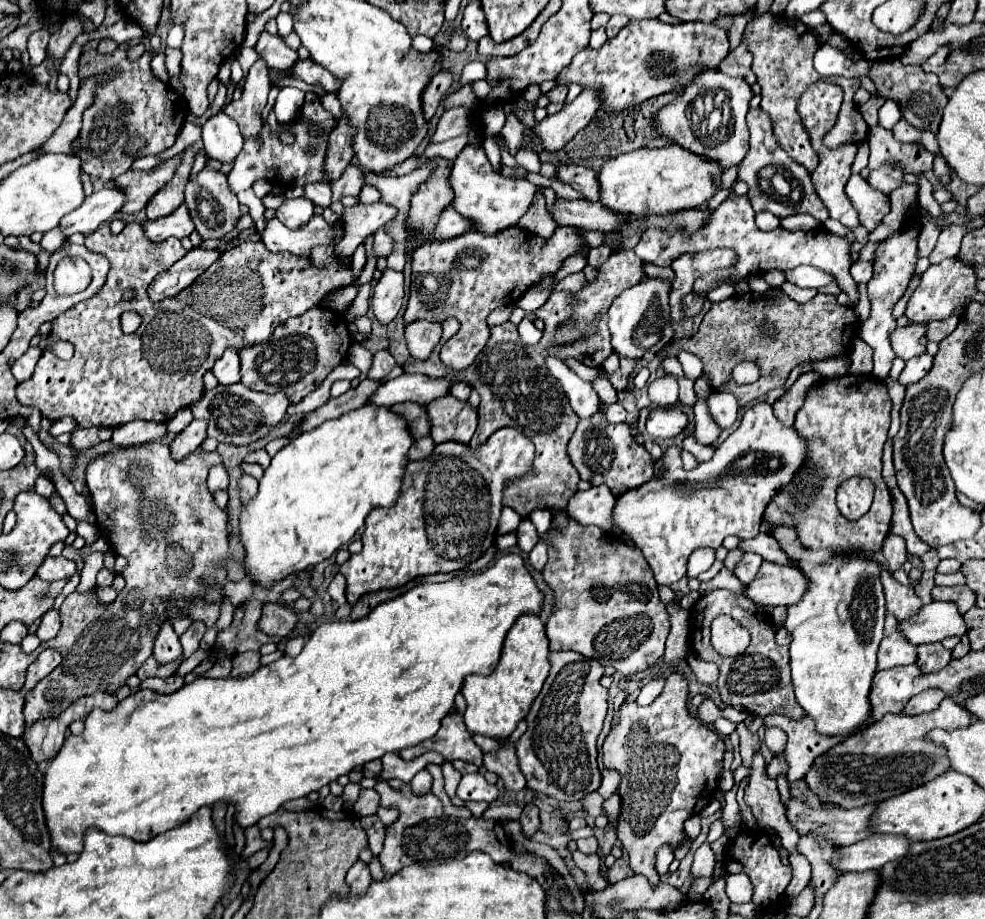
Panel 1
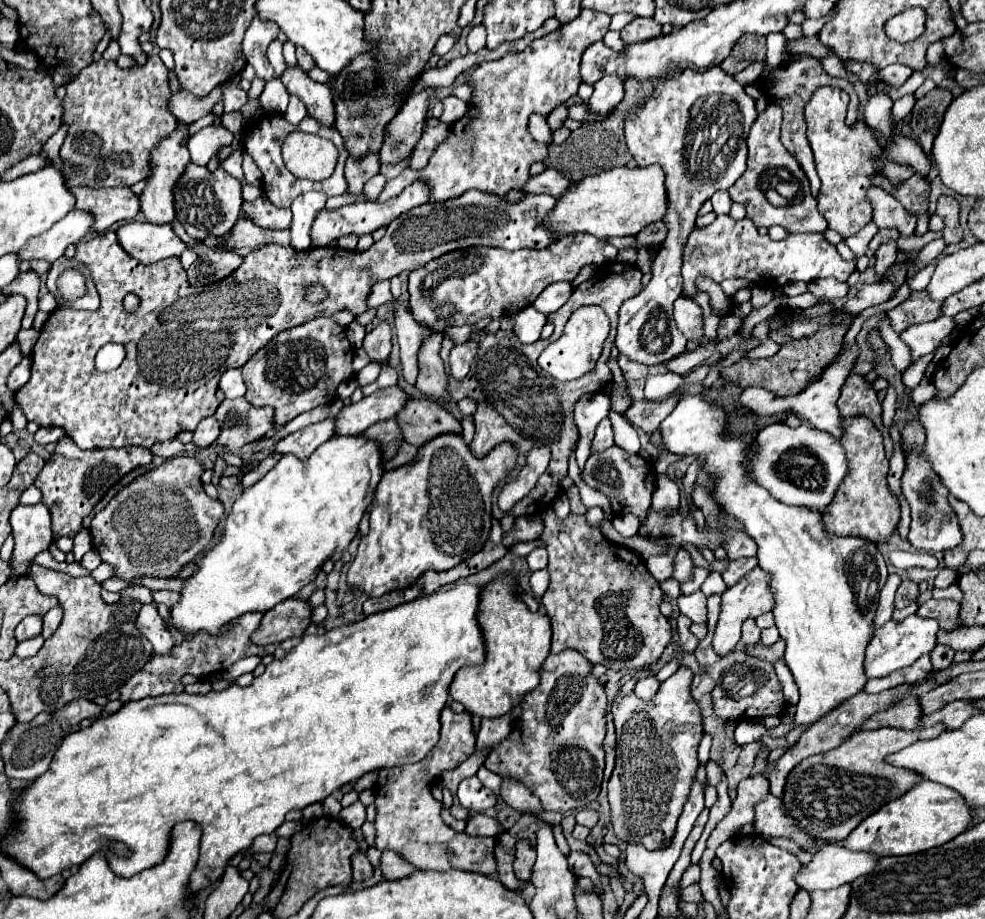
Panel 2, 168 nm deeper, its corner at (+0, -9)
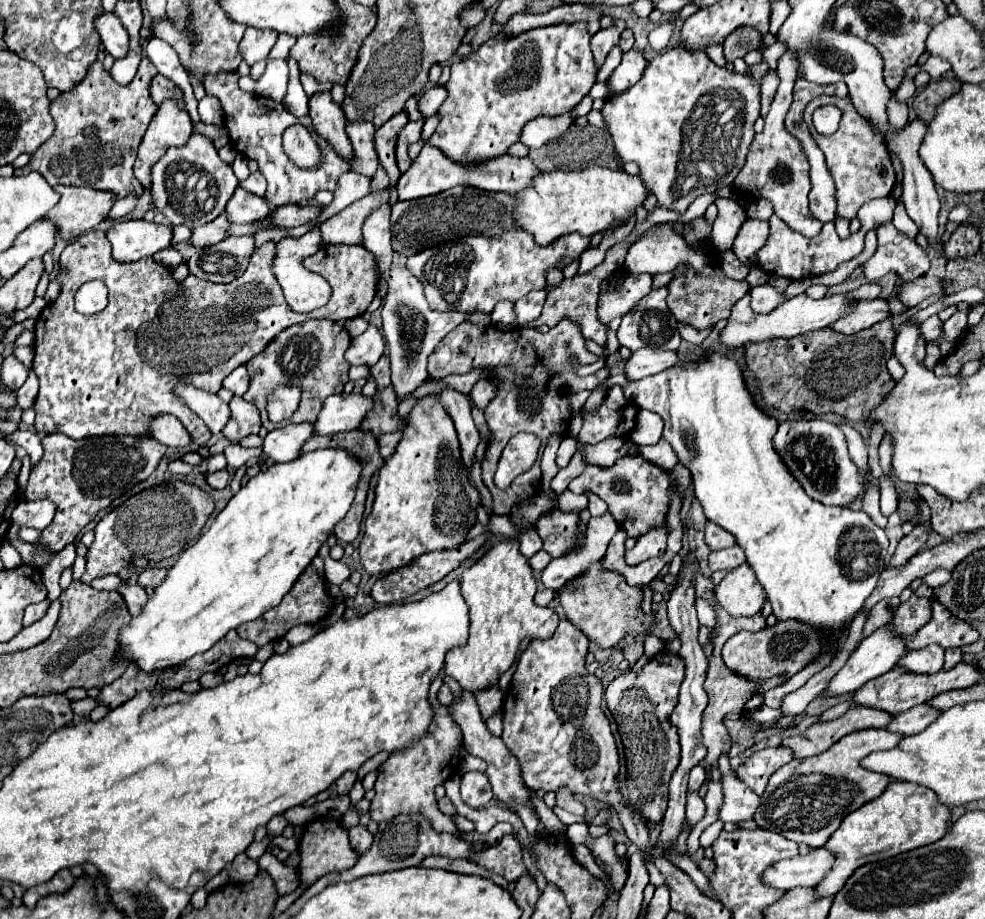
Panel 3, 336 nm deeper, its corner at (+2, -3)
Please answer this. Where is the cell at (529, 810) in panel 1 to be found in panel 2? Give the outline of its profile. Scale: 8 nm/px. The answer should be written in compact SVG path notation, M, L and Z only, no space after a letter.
M517 841L517 855L515 855L515 875L521 881L531 881L531 871L535 863L535 849L527 841Z

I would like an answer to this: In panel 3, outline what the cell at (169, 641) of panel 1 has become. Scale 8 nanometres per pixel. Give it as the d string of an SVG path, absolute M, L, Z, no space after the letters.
M123 583L117 591L123 595L123 599L125 599L127 607L129 607L131 617L139 615L139 611L145 607L145 603L149 599L147 593L145 593L145 589L141 585L127 585L127 583Z

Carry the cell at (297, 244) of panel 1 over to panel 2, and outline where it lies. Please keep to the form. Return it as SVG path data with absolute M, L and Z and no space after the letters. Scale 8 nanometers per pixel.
M243 217L237 219L233 229L227 233L229 239L221 245L225 249L259 249L261 245L279 243L289 245L289 231L287 229L261 229L257 225L251 225L251 221L245 221Z

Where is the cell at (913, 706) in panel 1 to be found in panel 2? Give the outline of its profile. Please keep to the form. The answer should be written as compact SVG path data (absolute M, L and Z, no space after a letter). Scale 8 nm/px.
M905 697L903 701L883 709L869 719L863 721L863 729L881 729L881 727L895 727L895 729L917 729L917 721L921 721L921 709L917 705L917 697Z

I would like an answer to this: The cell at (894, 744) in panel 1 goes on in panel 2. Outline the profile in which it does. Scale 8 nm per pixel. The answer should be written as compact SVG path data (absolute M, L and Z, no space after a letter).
M941 725L937 729L915 729L915 731L901 731L901 729L873 729L873 731L859 731L853 733L843 745L813 755L801 761L787 777L785 791L783 791L783 807L789 817L793 817L813 841L817 843L841 843L865 817L875 813L879 807L887 805L889 801L901 797L911 789L921 777L917 773L905 773L905 769L893 769L885 765L883 759L889 753L901 751L903 747L919 741L931 739L943 733Z

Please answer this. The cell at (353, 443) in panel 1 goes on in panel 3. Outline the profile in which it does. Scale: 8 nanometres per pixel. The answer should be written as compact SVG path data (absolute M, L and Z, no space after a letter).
M319 449L319 451L309 451L307 455L301 455L295 461L289 463L273 463L271 467L267 467L265 471L261 471L259 475L255 475L253 479L249 479L237 495L233 495L233 499L225 505L225 509L215 517L215 521L211 523L211 527L203 533L203 537L199 537L191 547L187 547L179 561L169 569L165 581L161 583L161 587L155 589L155 595L149 597L147 605L143 607L141 615L131 619L131 623L127 627L121 629L121 645L125 655L131 657L131 661L135 661L143 671L153 671L153 669L165 669L169 665L177 665L187 661L189 657L197 655L197 653L205 653L207 649L211 649L221 637L227 635L229 629L235 629L247 621L255 621L259 619L265 611L269 611L271 607L279 605L279 601L283 599L283 595L293 587L293 583L299 579L299 575L307 569L307 565L311 565L311 561L317 557L317 551L321 549L321 545L329 539L329 535L333 535L335 523L339 523L339 519L343 519L343 515L347 515L353 499L355 499L355 487L359 483L359 475L363 471L363 465L359 463L359 459L355 459L355 455L347 455L347 451L343 449Z

